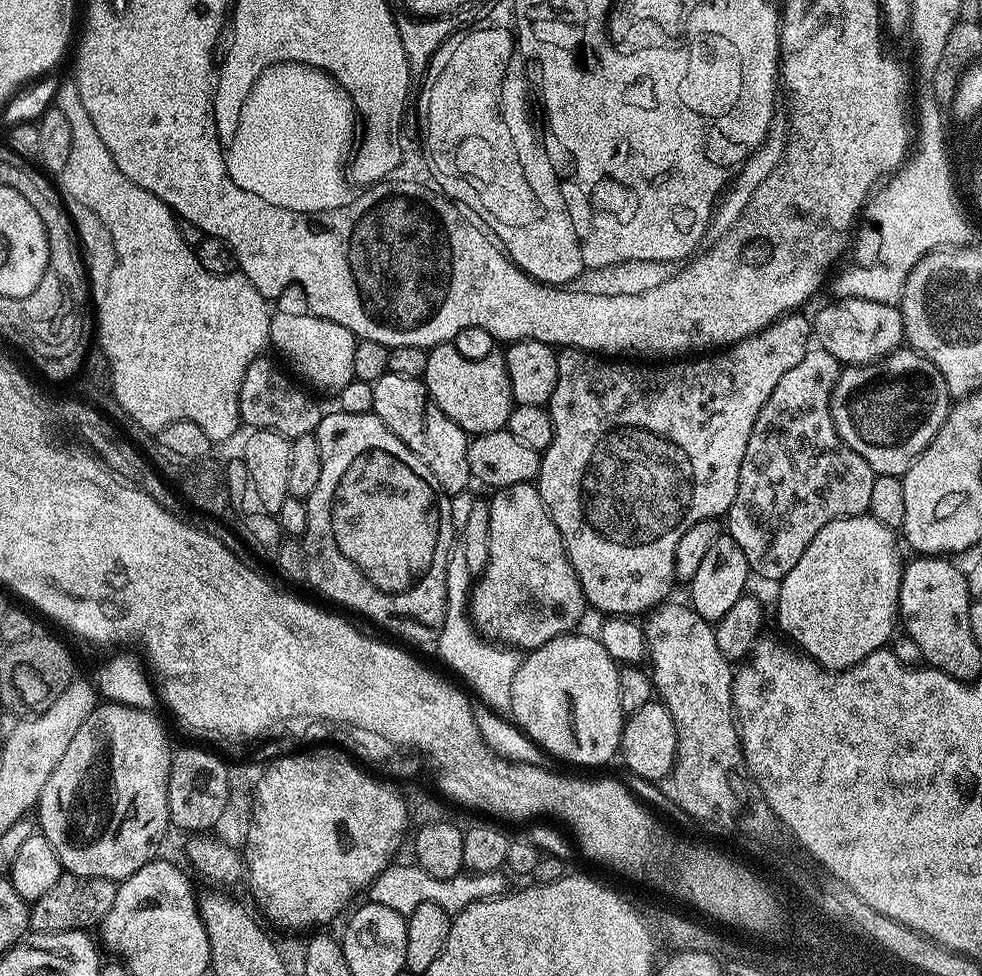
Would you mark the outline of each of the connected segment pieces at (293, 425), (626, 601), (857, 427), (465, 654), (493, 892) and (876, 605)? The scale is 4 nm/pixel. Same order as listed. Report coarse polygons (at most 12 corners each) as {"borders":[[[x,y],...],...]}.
{"borders":[[[256,359],[238,393],[249,429],[313,435],[322,409],[287,371]],[[781,316],[715,354],[560,348],[540,497],[584,599],[669,599],[806,358]],[[907,346],[841,367],[836,433],[877,476],[903,477],[949,407]],[[449,559],[441,658],[493,710],[512,706],[522,656],[466,615],[474,576]],[[393,862],[368,885],[371,903],[405,918],[422,902],[455,914],[510,888],[503,871],[443,880]],[[867,514],[779,581],[783,635],[829,672],[898,628],[905,561]]]}

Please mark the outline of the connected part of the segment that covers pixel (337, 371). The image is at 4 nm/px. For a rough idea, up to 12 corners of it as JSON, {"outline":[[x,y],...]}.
{"outline":[[308,310],[277,311],[268,335],[305,385],[339,394],[358,338]]}

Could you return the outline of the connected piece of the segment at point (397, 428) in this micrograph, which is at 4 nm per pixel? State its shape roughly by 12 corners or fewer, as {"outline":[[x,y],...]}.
{"outline":[[387,372],[372,412],[438,478],[469,491],[469,433],[423,379]]}

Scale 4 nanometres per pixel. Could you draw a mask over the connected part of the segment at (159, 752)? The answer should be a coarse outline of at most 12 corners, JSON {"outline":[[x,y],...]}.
{"outline":[[97,703],[39,831],[64,872],[119,882],[170,828],[156,714]]}

